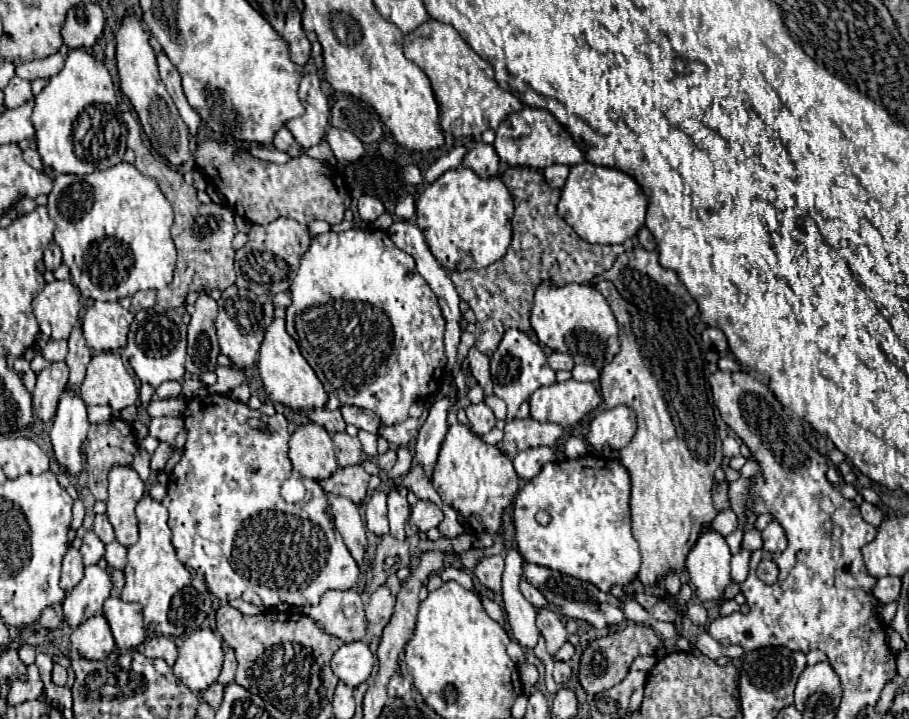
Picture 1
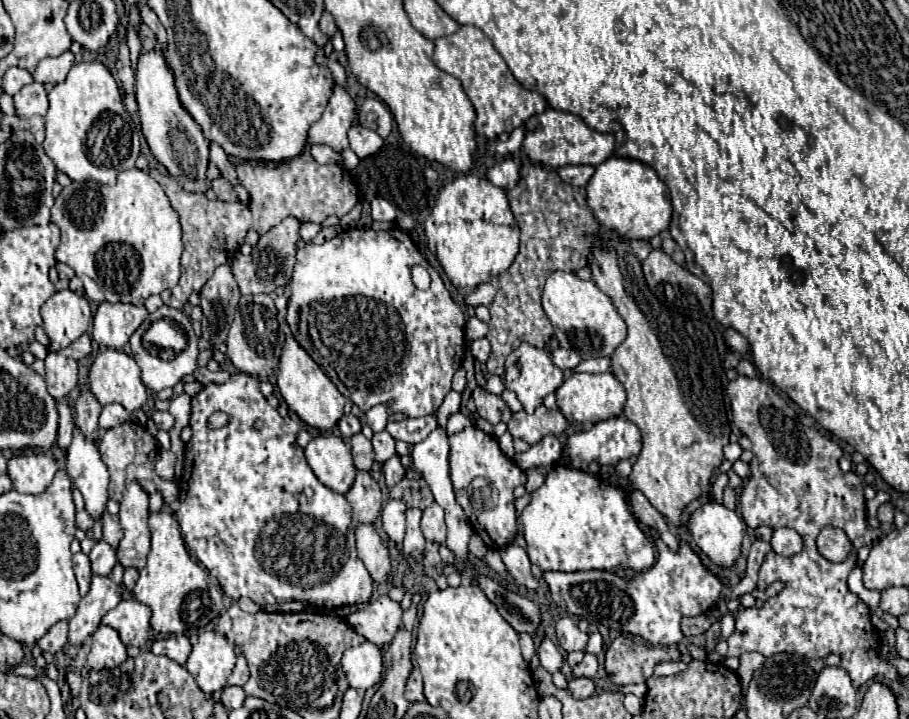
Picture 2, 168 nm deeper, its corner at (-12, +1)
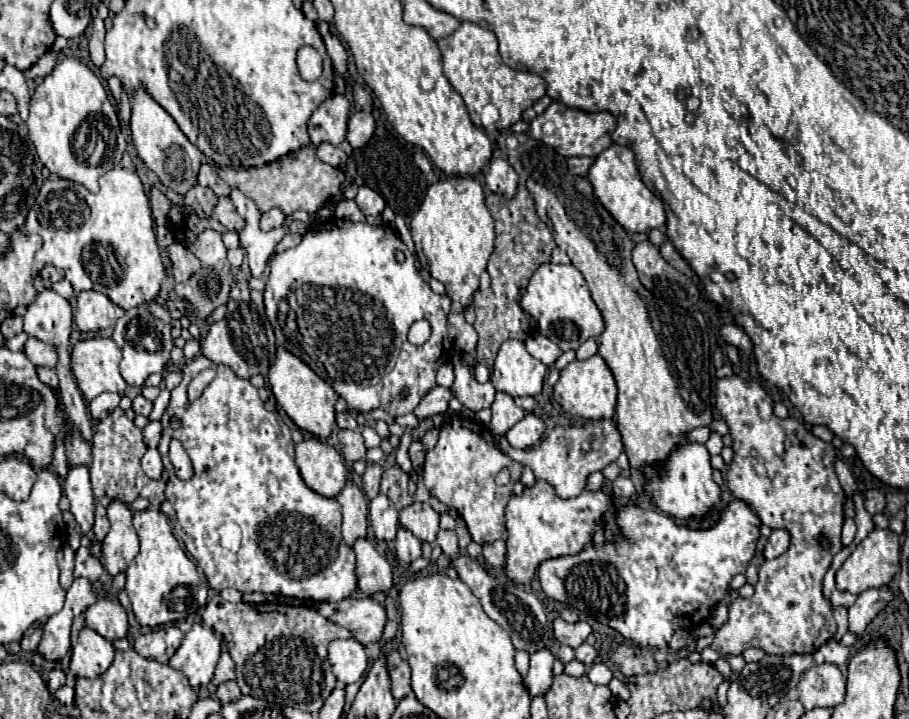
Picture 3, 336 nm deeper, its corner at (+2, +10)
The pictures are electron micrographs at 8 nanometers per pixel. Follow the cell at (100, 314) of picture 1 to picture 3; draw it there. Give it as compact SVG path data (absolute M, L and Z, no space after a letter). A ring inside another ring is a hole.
M87 290L77 296L73 318L81 332L109 332L121 316L123 310L101 292Z

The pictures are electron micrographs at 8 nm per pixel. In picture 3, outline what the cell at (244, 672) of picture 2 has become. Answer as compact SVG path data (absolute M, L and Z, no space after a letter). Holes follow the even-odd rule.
M227 652L221 654L219 658L219 664L215 668L212 684L219 686L221 682L227 682L227 680L235 680L235 664L231 660L231 656Z

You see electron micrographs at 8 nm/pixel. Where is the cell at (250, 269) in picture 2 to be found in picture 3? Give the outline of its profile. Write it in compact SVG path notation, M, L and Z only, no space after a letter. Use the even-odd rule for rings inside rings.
M271 208L269 212L265 212L261 216L261 230L267 232L271 228L279 228L283 224L283 218L285 218L285 214L279 208Z

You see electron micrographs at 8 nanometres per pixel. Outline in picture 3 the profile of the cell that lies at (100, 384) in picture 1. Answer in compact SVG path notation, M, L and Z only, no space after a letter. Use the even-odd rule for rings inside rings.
M111 338L81 340L71 350L71 370L85 400L103 392L123 394L125 380L119 374L121 350Z

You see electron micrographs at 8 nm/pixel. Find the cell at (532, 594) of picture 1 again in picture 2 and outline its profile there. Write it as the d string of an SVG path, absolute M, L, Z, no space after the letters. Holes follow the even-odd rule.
M507 545L507 547L501 547L499 553L501 553L501 559L503 559L507 571L513 575L513 579L519 585L533 589L533 591L537 591L541 587L541 581L531 575L531 561L529 561L529 555L523 547Z

